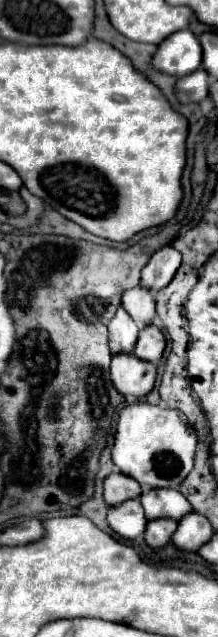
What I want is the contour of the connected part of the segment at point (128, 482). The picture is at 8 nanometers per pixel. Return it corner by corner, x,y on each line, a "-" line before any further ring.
114,472
104,480
104,500
108,506
122,504
124,500
136,500
140,496
142,496
142,488
130,476

